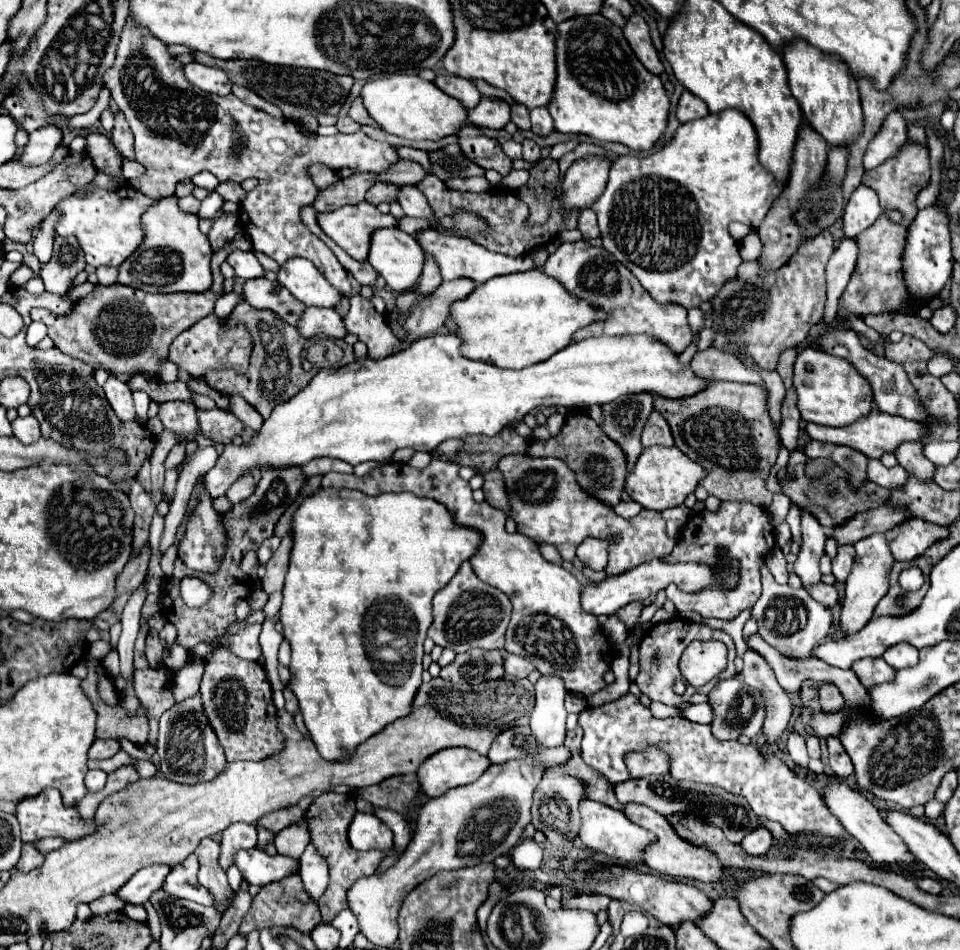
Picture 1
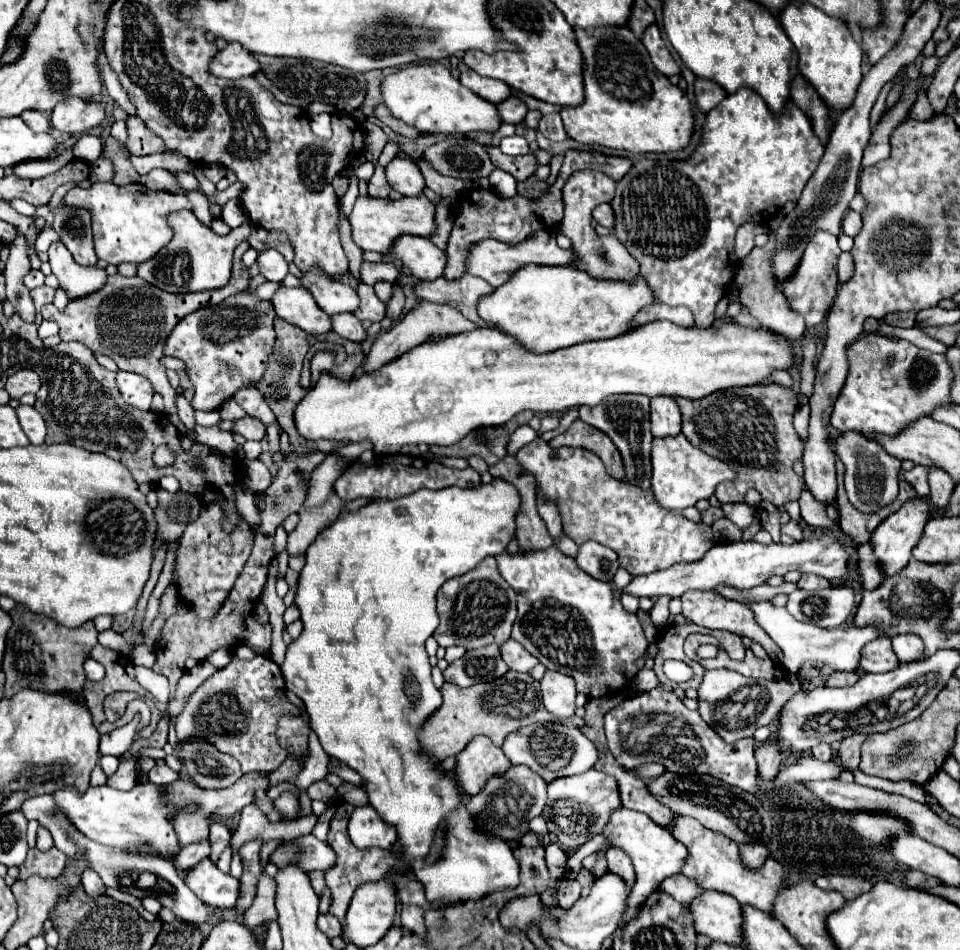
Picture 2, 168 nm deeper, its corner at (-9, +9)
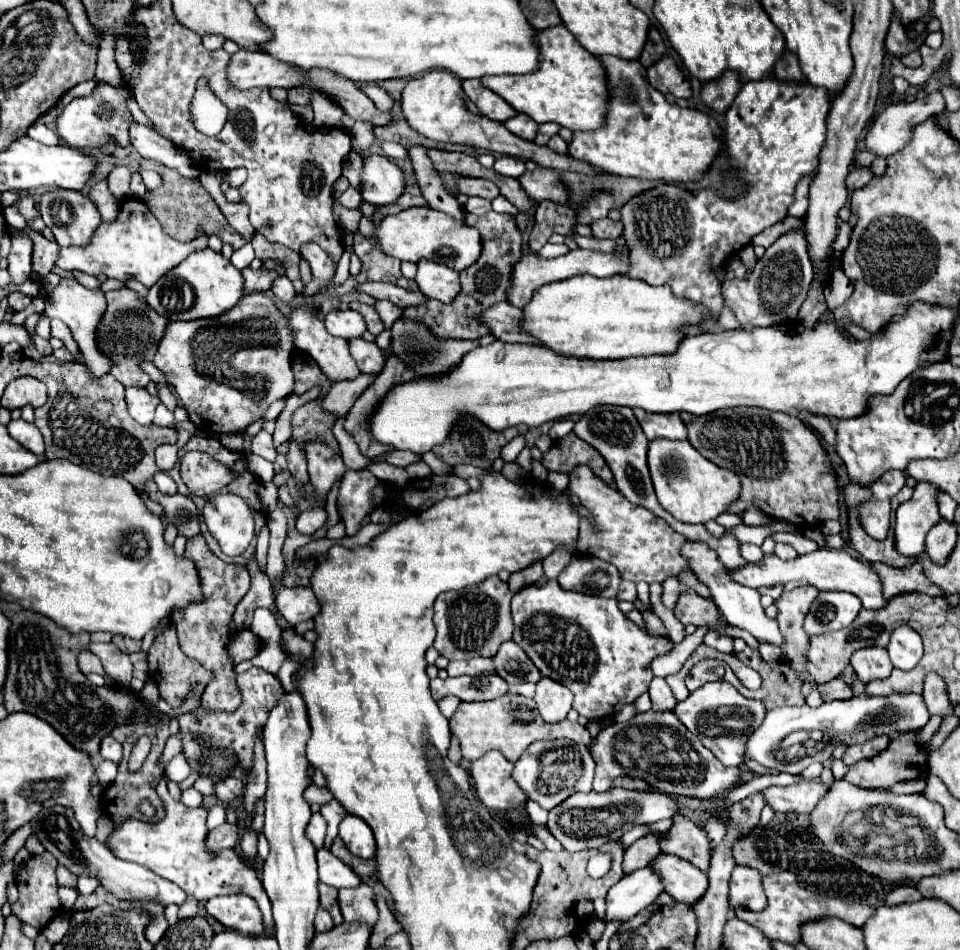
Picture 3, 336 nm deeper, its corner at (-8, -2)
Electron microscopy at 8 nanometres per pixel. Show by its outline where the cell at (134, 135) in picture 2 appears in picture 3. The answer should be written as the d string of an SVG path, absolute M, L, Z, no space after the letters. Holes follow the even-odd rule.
M145 159L141 163L143 169L153 169L161 175L163 179L163 187L159 191L149 191L143 195L145 205L149 207L149 211L153 211L153 215L157 217L157 221L161 223L161 227L167 231L167 235L171 235L173 239L187 243L191 239L195 239L201 231L205 235L217 235L221 237L223 243L229 243L233 249L243 247L247 241L227 223L227 219L223 217L223 213L219 211L219 207L215 205L215 201L211 199L211 195L201 187L201 183L197 179L185 179L181 175L177 175L177 171L169 171L167 167L161 167L159 163L153 163L149 159Z

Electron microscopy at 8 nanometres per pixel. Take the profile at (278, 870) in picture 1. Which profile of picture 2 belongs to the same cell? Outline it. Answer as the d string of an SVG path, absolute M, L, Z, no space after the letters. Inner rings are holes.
M312 834L300 836L300 838L294 838L290 842L280 844L268 856L268 862L276 864L278 868L286 868L286 866L294 864L294 866L302 868L304 872L326 870L334 864L334 860L336 860L334 850L328 844L314 838Z

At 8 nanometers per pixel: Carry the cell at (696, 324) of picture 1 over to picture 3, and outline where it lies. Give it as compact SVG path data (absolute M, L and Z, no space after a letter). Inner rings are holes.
M791 231L777 239L765 255L757 261L751 275L745 279L731 279L723 281L723 297L725 303L733 309L737 321L741 325L751 327L773 327L797 317L807 291L809 283L813 281L813 267L805 265L807 245L799 231Z

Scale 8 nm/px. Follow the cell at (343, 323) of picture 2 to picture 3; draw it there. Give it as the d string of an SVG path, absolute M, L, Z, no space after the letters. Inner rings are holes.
M353 339L353 343L349 343L351 355L357 361L357 367L367 373L367 375L379 375L385 367L385 353L375 345L375 343L367 343L365 339Z

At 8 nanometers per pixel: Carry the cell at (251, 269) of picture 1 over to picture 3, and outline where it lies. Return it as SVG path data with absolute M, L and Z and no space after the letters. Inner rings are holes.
M281 275L281 277L275 279L271 291L273 291L281 301L285 301L285 303L291 303L291 301L295 299L295 295L297 295L297 291L293 289L291 281L289 281L285 275Z

